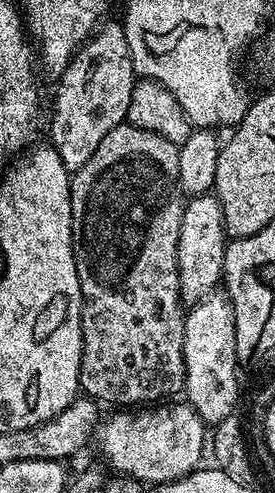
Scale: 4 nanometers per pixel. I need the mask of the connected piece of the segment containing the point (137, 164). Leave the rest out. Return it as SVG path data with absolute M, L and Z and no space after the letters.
M122 123L114 127L113 130L107 131L103 139L99 142L95 155L91 155L91 159L87 159L87 163L83 163L83 167L79 167L72 174L69 182L69 190L71 191L71 219L73 220L73 254L75 255L75 267L79 275L79 287L81 288L81 366L79 367L79 389L84 396L92 397L98 403L113 405L109 407L141 407L146 403L157 403L162 399L169 399L172 393L180 394L185 387L185 364L183 363L183 327L185 326L186 310L183 308L181 300L181 292L179 291L179 263L177 262L177 248L179 247L179 223L183 219L183 190L180 186L179 179L179 147L171 142L170 139L163 135L156 134L155 131L145 130L143 127Z

